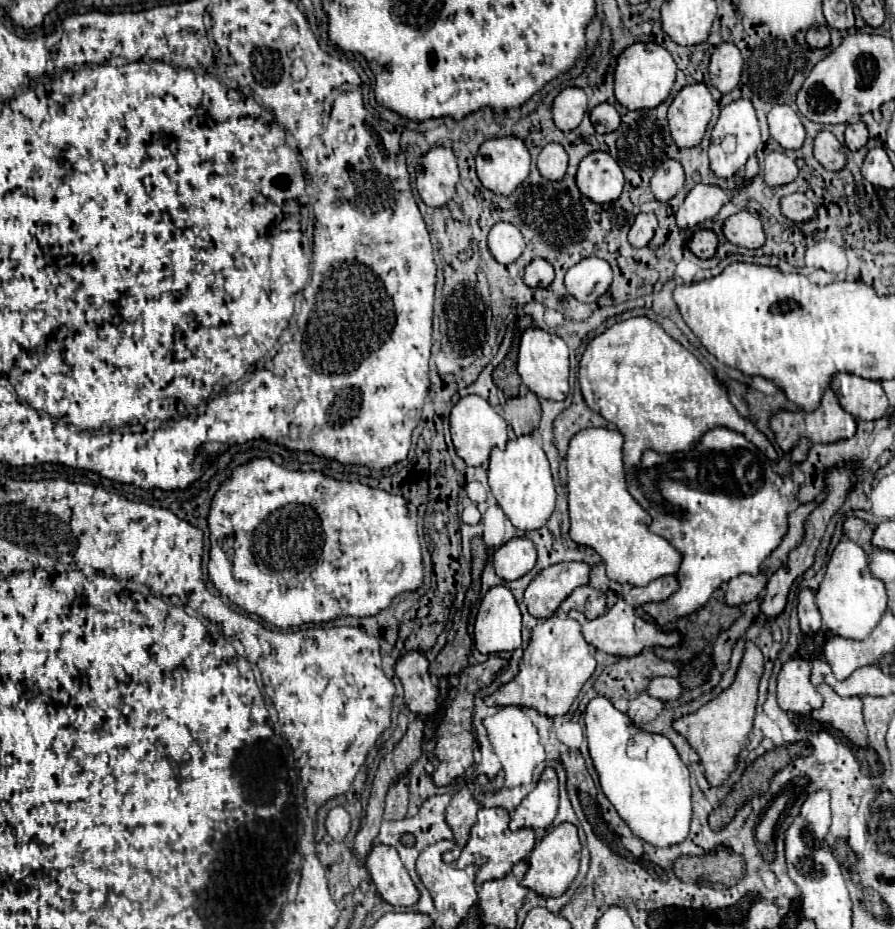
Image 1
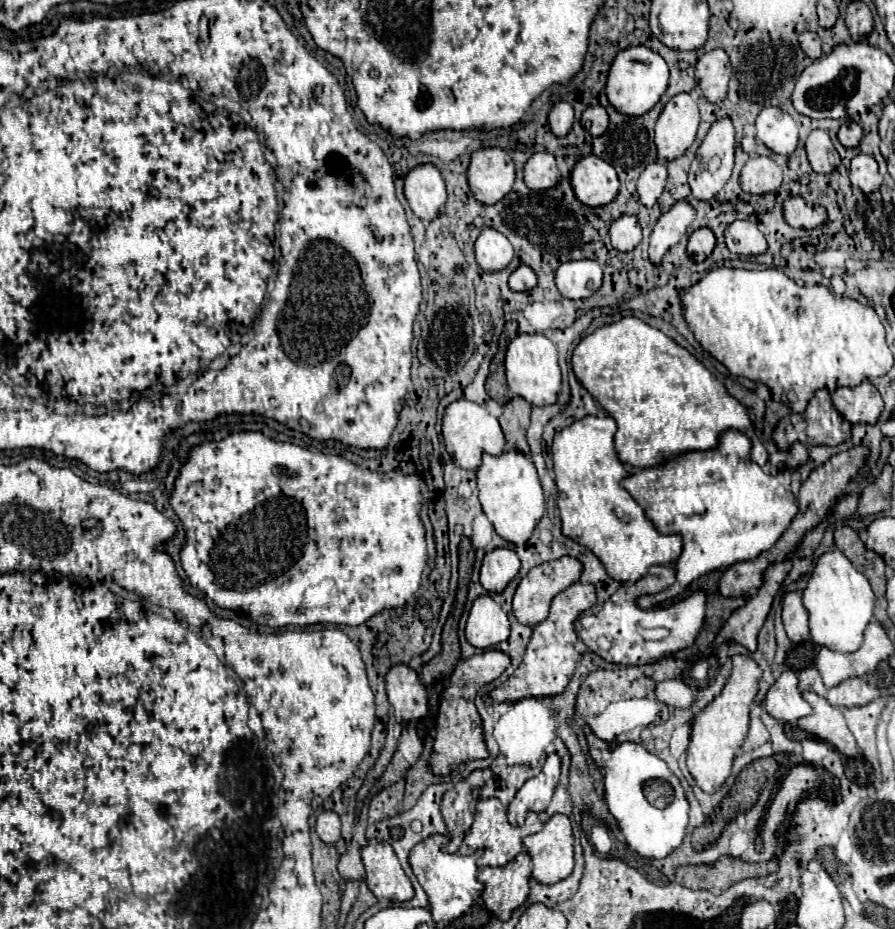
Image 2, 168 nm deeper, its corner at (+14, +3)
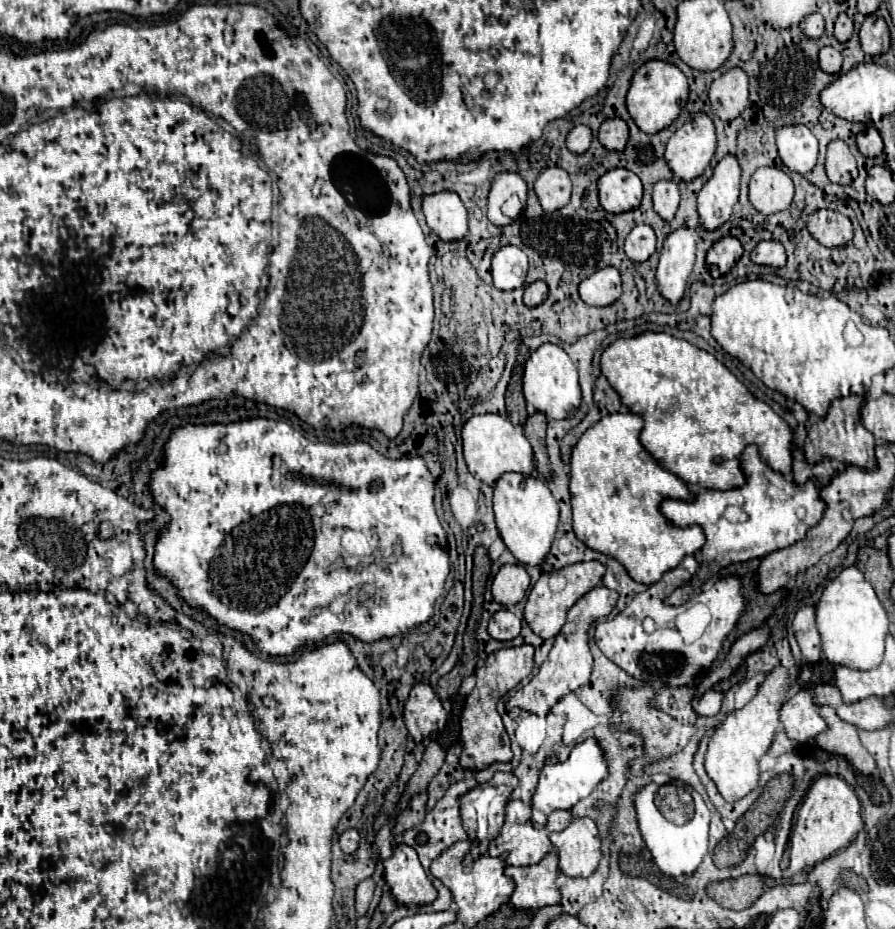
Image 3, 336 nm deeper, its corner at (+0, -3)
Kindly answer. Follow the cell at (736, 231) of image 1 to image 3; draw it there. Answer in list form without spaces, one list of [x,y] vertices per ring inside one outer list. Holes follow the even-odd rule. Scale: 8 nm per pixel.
[[[762,241],[756,245],[752,251],[750,259],[758,265],[768,265],[768,267],[784,267],[786,265],[786,251],[778,241]]]

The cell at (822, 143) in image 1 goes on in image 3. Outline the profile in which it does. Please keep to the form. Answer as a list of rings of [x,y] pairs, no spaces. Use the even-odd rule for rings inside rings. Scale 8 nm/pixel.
[[[832,141],[826,153],[826,173],[832,183],[850,185],[854,177],[858,177],[856,159],[852,157],[848,145],[844,141]]]

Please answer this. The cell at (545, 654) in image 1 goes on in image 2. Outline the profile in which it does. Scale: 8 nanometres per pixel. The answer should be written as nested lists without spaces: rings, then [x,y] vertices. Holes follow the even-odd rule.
[[[572,583],[568,589],[558,593],[552,599],[548,617],[542,623],[538,623],[536,627],[532,627],[532,637],[530,637],[530,643],[526,647],[520,667],[508,677],[506,683],[502,683],[494,691],[490,691],[492,701],[508,703],[508,701],[520,701],[526,697],[548,699],[548,697],[560,695],[566,689],[566,685],[570,683],[570,679],[576,671],[578,659],[580,659],[580,653],[574,647],[578,641],[574,623],[580,617],[580,613],[590,609],[594,603],[596,603],[596,591],[594,591],[594,585],[588,585],[588,583]]]

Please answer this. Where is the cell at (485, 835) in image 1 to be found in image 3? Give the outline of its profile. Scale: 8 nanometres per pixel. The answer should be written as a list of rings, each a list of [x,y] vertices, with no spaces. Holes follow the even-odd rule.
[[[508,801],[506,815],[508,815],[506,823],[500,831],[500,837],[492,843],[490,853],[492,855],[506,855],[508,865],[536,865],[538,861],[542,861],[542,857],[546,853],[550,853],[554,849],[548,835],[552,831],[564,831],[572,823],[572,811],[554,811],[542,829],[534,829],[530,825],[532,823],[530,821],[530,805],[526,805],[524,801]]]

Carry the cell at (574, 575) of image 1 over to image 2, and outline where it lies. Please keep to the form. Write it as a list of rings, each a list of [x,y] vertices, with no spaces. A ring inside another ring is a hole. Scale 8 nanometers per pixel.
[[[562,557],[556,561],[550,561],[552,573],[546,575],[544,569],[538,565],[528,571],[526,577],[518,583],[516,595],[514,595],[514,615],[524,625],[538,625],[546,619],[550,601],[554,595],[570,587],[578,581],[582,573],[582,563],[574,557]]]

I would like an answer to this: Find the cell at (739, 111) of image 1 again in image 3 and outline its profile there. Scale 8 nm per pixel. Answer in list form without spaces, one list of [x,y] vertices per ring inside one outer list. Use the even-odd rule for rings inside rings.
[[[726,155],[698,193],[698,215],[704,231],[710,233],[730,219],[732,207],[738,203],[738,191],[740,163],[736,157]]]

